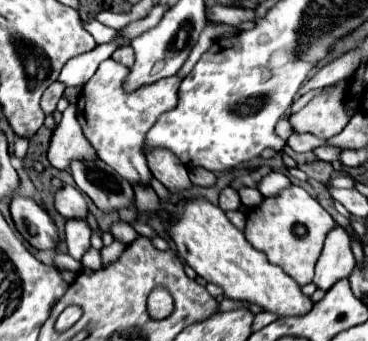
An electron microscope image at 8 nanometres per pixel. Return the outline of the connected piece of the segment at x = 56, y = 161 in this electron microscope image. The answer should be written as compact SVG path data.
M71 103L65 109L63 119L61 119L57 131L53 133L51 138L47 159L50 165L58 170L66 171L66 169L69 169L73 159L95 157L91 143L81 133L77 116L77 109Z

